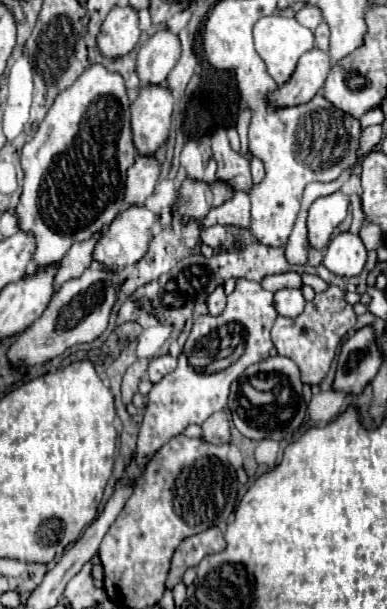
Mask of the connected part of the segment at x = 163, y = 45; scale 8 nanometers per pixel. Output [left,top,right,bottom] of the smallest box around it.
[137,28,181,84]

